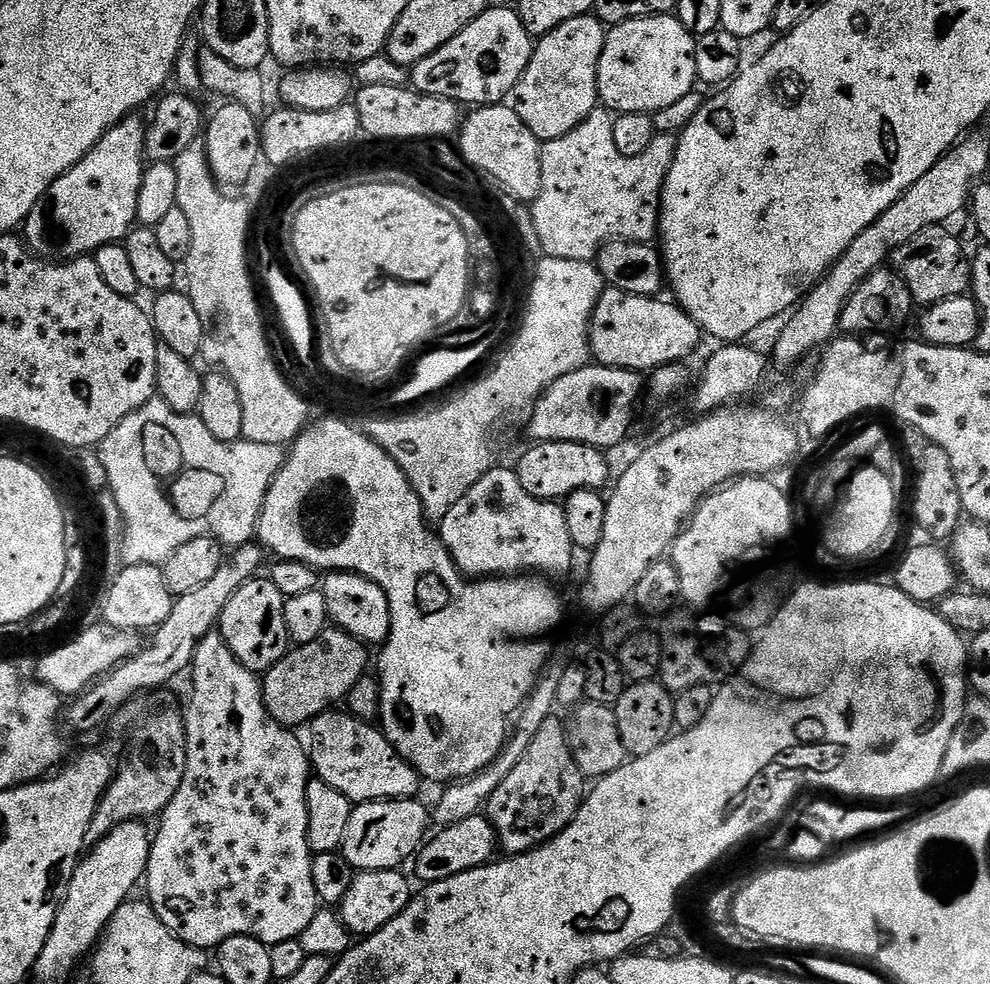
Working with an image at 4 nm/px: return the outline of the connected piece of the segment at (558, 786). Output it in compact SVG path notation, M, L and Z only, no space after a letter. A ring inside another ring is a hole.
M553 718L542 722L538 734L534 734L534 742L522 754L522 762L510 770L509 776L490 794L486 805L486 815L493 824L496 836L499 840L499 847L505 848L508 856L521 856L523 852L532 852L536 848L542 847L548 841L553 840L570 822L576 818L581 804L584 803L586 795L586 778L578 770L578 762L574 762L574 754L568 745L568 729L565 721Z

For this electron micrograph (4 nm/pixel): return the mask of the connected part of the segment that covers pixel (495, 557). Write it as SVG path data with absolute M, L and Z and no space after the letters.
M492 467L464 495L462 502L455 504L450 514L439 521L438 535L452 555L456 567L469 578L507 578L517 574L547 574L552 577L560 576L572 568L574 545L570 538L570 529L566 526L563 507L551 500L539 500L526 494L526 490L522 490L522 482L511 467Z

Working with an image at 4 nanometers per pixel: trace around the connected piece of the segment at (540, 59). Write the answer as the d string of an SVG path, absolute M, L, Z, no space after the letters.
M595 15L570 18L535 41L532 57L511 94L518 118L539 140L557 140L574 130L598 107L598 62L602 58L605 25Z

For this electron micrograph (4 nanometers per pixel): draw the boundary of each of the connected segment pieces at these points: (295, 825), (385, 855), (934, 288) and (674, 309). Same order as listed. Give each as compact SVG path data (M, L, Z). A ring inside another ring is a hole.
M213 630L204 638L196 657L192 660L190 677L192 676L192 701L184 712L184 725L186 726L186 742L188 743L188 757L186 758L186 774L182 778L182 786L178 794L166 806L166 810L159 817L160 829L155 829L152 838L152 849L148 859L148 871L146 873L146 885L148 893L146 899L156 911L156 917L177 938L186 942L192 948L201 950L215 950L220 947L226 938L235 936L249 936L258 938L263 944L273 945L278 942L295 940L310 926L310 918L321 907L320 899L316 897L314 890L314 874L312 873L313 851L308 841L308 827L310 818L306 814L306 786L310 779L310 756L300 745L297 733L291 728L286 728L272 717L268 708L264 705L264 690L262 680L255 672L251 672L230 650L230 646L224 641L219 631Z
M419 799L411 800L371 800L365 804L353 807L350 814L350 826L346 826L346 838L342 849L344 857L351 862L352 867L362 872L377 872L378 870L399 869L413 859L425 843L428 832L428 820L430 824L430 808L419 804Z
M944 226L926 228L910 242L892 251L891 267L900 275L902 282L906 282L917 305L937 304L946 298L965 295L971 289L972 265L969 257L964 257L964 248L959 238L946 229Z
M605 287L601 294L588 327L588 347L595 363L641 374L651 374L667 364L687 361L700 339L699 326L679 304L667 304L664 298L639 296L610 287Z

